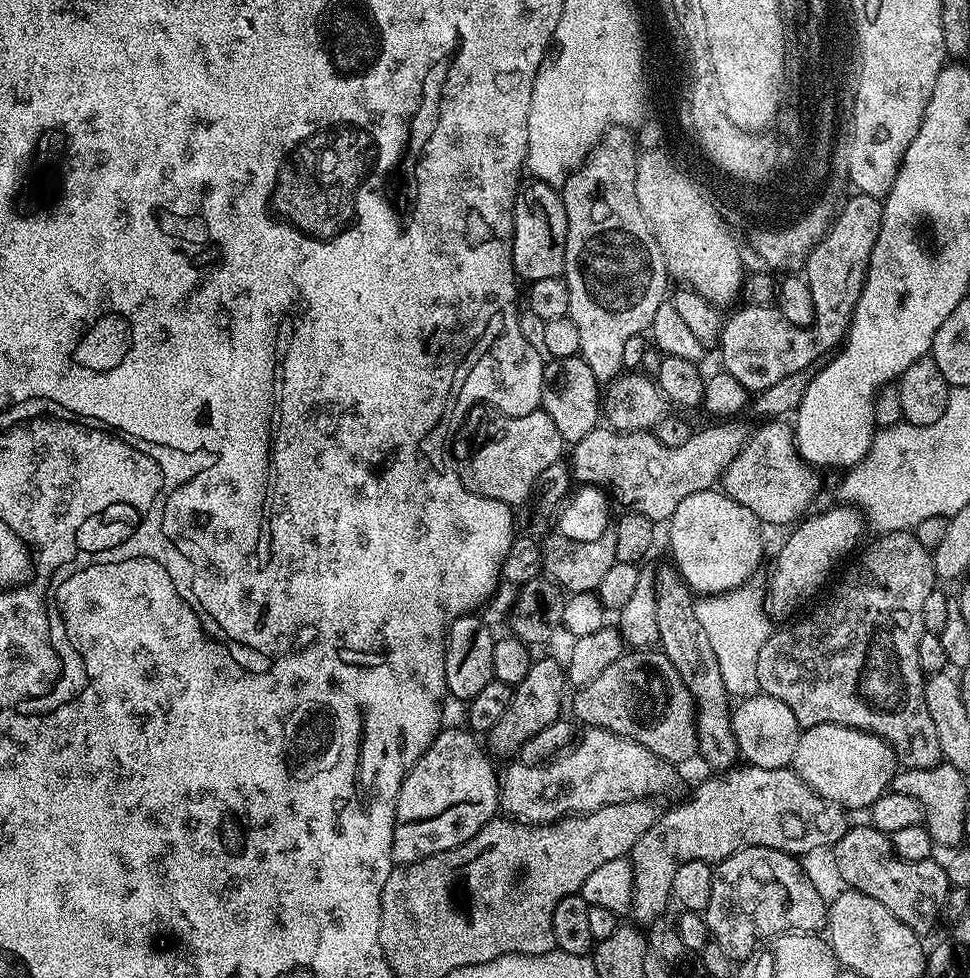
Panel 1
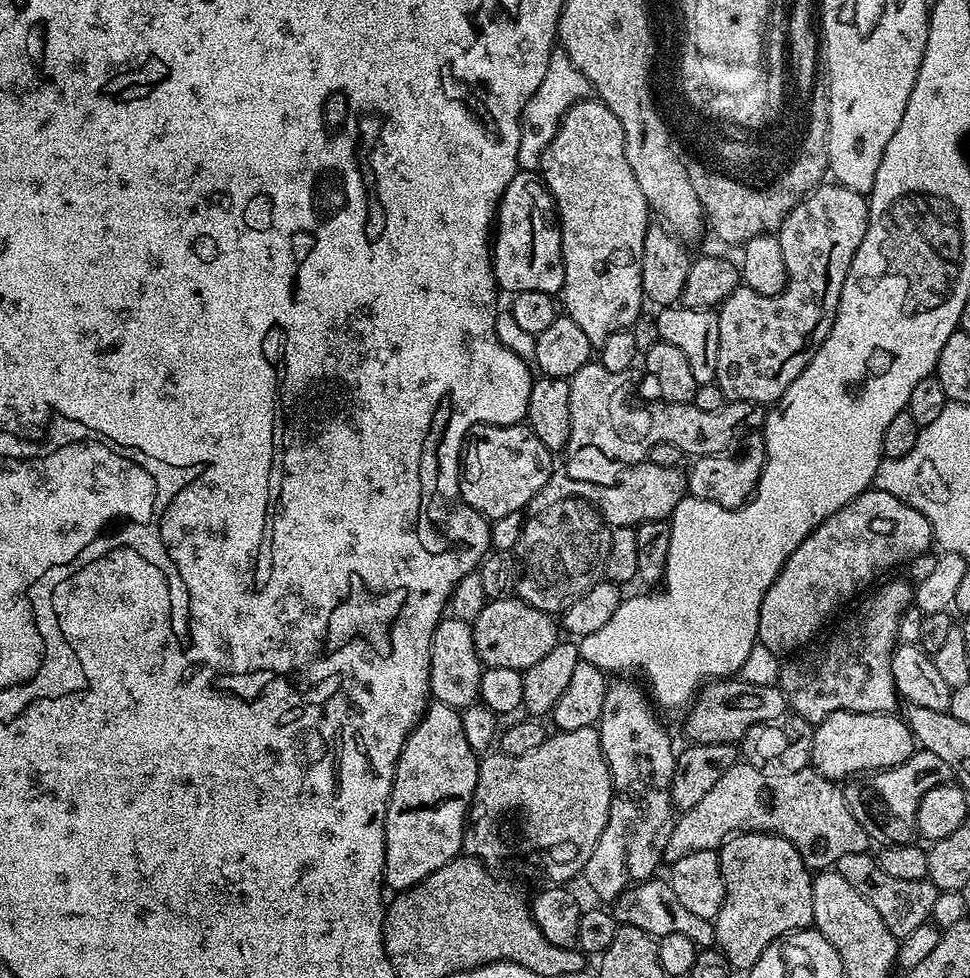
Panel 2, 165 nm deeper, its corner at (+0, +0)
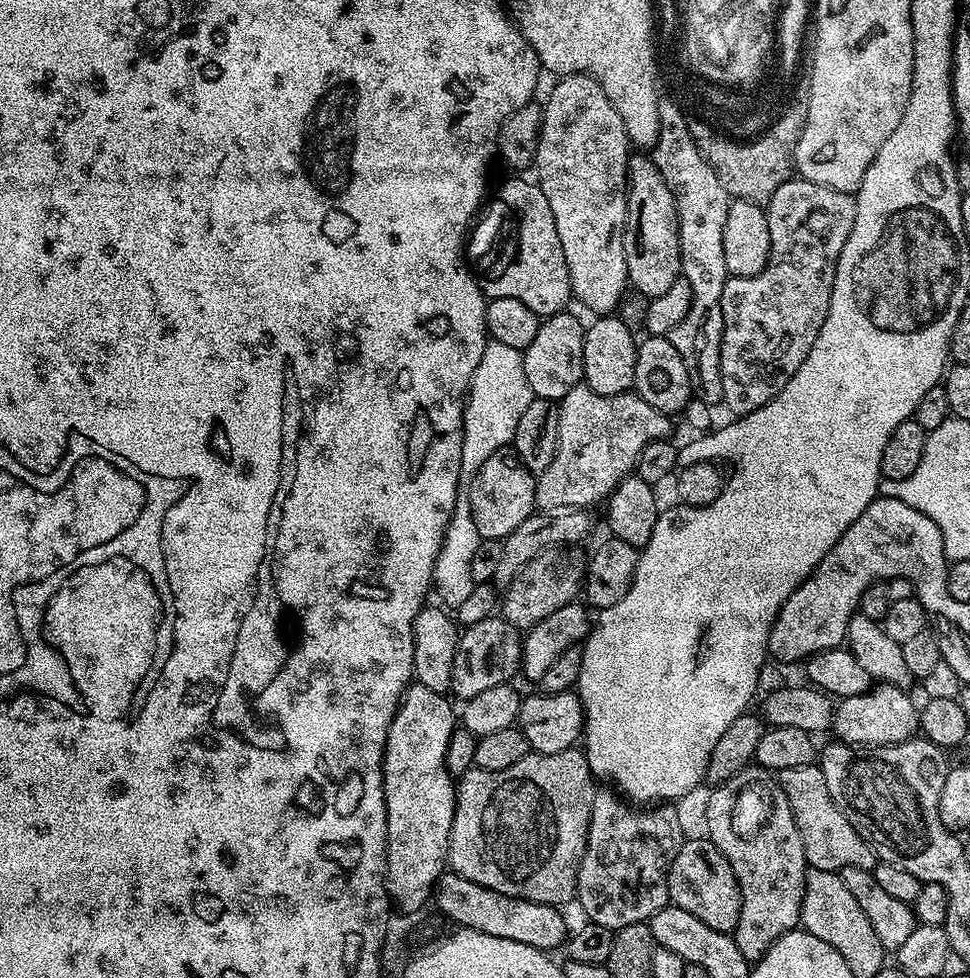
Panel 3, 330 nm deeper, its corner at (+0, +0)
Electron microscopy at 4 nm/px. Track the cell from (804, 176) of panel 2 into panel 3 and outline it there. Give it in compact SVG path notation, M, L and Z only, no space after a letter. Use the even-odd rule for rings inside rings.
M784 120L768 140L760 140L760 144L728 144L728 140L720 140L720 136L712 136L704 124L692 124L689 134L696 132L697 146L704 151L704 157L712 164L712 169L718 174L722 186L727 190L732 200L754 200L767 202L782 186L782 182L790 179L794 172L794 153L796 144L800 141L800 133L792 120Z

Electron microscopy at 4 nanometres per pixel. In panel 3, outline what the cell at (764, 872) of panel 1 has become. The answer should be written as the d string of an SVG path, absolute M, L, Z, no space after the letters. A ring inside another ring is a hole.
M749 766L734 774L726 784L717 784L711 789L708 796L708 805L704 808L704 820L708 823L707 839L730 862L740 887L740 913L734 939L738 950L749 962L763 958L766 950L774 946L782 934L793 931L800 924L800 911L804 897L804 877L808 868L808 860L804 857L804 843L796 825L790 802L786 794L780 789L779 783L774 782L767 768ZM740 812L768 812L760 832L756 832L747 840L740 836Z

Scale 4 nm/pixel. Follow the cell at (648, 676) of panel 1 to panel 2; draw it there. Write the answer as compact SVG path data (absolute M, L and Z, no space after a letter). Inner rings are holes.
M743 678L705 683L687 709L689 741L698 744L736 744L758 722L777 720L789 711L788 700L776 684L754 686Z

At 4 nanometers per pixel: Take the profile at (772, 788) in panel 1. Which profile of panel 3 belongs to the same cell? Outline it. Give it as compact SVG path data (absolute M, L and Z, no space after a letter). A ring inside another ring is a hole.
M813 762L806 766L782 770L778 774L778 783L792 807L804 843L804 857L808 860L809 869L817 868L840 873L843 868L871 870L876 867L878 863L876 849L848 821L846 814L842 814L834 798L830 798L830 790L826 790L826 778L822 778L819 763Z

